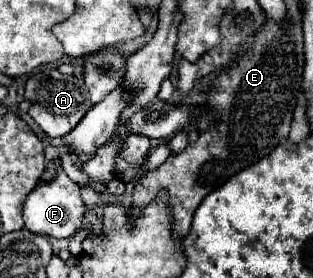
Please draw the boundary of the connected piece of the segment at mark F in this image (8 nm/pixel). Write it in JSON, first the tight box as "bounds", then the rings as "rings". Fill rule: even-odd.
{"bounds":[24,173,86,239],"rings":[[[58,173],[58,181],[52,181],[50,185],[36,185],[34,191],[26,197],[24,203],[26,213],[26,229],[38,235],[50,235],[56,239],[72,237],[80,227],[86,213],[86,205],[80,197],[80,185],[68,179],[66,173]]]}

